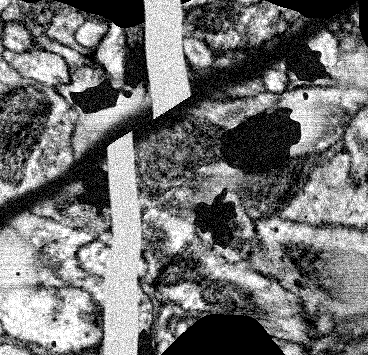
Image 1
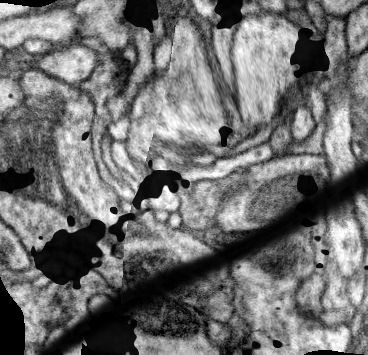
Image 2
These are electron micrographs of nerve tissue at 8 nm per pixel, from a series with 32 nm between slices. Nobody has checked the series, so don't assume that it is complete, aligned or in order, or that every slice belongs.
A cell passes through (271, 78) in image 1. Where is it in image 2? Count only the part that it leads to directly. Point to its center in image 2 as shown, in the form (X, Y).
(302, 125)

